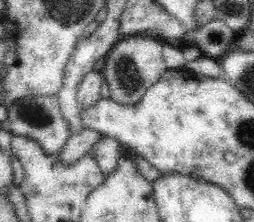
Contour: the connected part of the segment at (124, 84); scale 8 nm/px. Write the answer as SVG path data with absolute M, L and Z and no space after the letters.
M134 33L126 35L112 47L100 64L103 78L110 87L110 100L120 105L132 106L144 98L146 90L158 82L168 70L162 56L163 43L150 33Z

